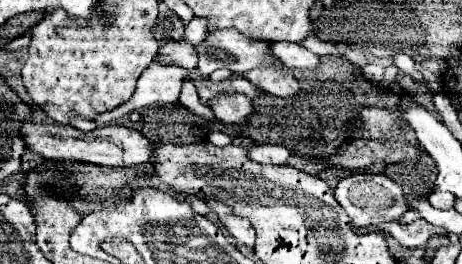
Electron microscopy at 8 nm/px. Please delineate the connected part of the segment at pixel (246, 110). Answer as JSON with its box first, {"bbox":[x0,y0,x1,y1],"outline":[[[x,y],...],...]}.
{"bbox":[209,94,253,124],"outline":[[[243,94],[219,96],[217,100],[211,100],[209,106],[215,112],[215,116],[227,124],[243,124],[247,122],[247,116],[251,116],[253,112],[251,100]]]}

